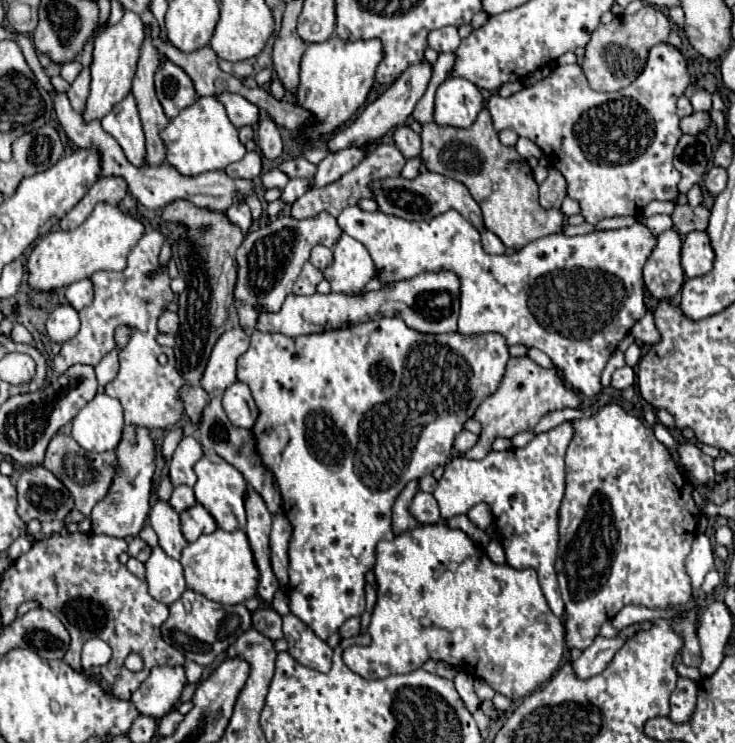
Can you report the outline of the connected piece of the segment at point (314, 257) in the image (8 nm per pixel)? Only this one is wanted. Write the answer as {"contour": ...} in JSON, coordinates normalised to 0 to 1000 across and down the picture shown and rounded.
{"contour":[[[431,331],[431,334],[426,334],[420,350],[423,350],[423,355],[429,361],[442,363],[453,353],[453,336],[450,334],[442,334],[442,331]]]}

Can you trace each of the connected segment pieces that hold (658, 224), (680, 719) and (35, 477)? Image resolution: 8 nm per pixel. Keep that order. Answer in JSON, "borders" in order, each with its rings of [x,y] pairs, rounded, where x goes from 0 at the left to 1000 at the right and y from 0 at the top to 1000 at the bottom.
{"borders":[[[[894,288],[894,291],[883,291],[879,295],[878,303],[891,318],[897,318],[899,312],[907,312],[907,310],[913,310],[916,307],[916,299],[913,299],[913,293],[907,291],[907,288]]],[[[924,913],[921,926],[913,937],[910,969],[918,974],[932,974],[940,969],[948,948],[948,921],[935,913]]],[[[61,627],[29,635],[23,643],[23,676],[23,692],[31,703],[45,697],[53,703],[86,700],[102,684],[102,673],[88,651]]]]}

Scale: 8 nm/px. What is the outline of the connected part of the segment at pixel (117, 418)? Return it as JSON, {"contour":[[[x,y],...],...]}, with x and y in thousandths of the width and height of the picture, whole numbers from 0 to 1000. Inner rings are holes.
{"contour":[[[135,528],[99,563],[99,590],[121,608],[154,606],[167,581],[167,549],[162,538]]]}

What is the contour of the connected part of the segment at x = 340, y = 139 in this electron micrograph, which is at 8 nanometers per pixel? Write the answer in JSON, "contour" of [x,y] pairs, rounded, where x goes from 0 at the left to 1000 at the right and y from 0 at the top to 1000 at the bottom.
{"contour":[[[573,81],[573,83],[567,83],[567,86],[559,86],[510,137],[505,137],[505,140],[491,151],[491,156],[488,156],[475,172],[467,172],[464,178],[459,178],[459,180],[453,180],[453,183],[448,186],[448,202],[456,205],[456,202],[472,199],[472,197],[478,197],[478,194],[491,197],[491,194],[497,194],[497,191],[516,188],[516,186],[521,186],[529,175],[535,175],[537,170],[548,167],[548,164],[559,156],[559,151],[562,151],[565,140],[570,137],[570,132],[578,127],[581,113],[584,113],[584,108],[586,108],[586,100],[589,100],[589,86],[584,86],[581,81]]]}

